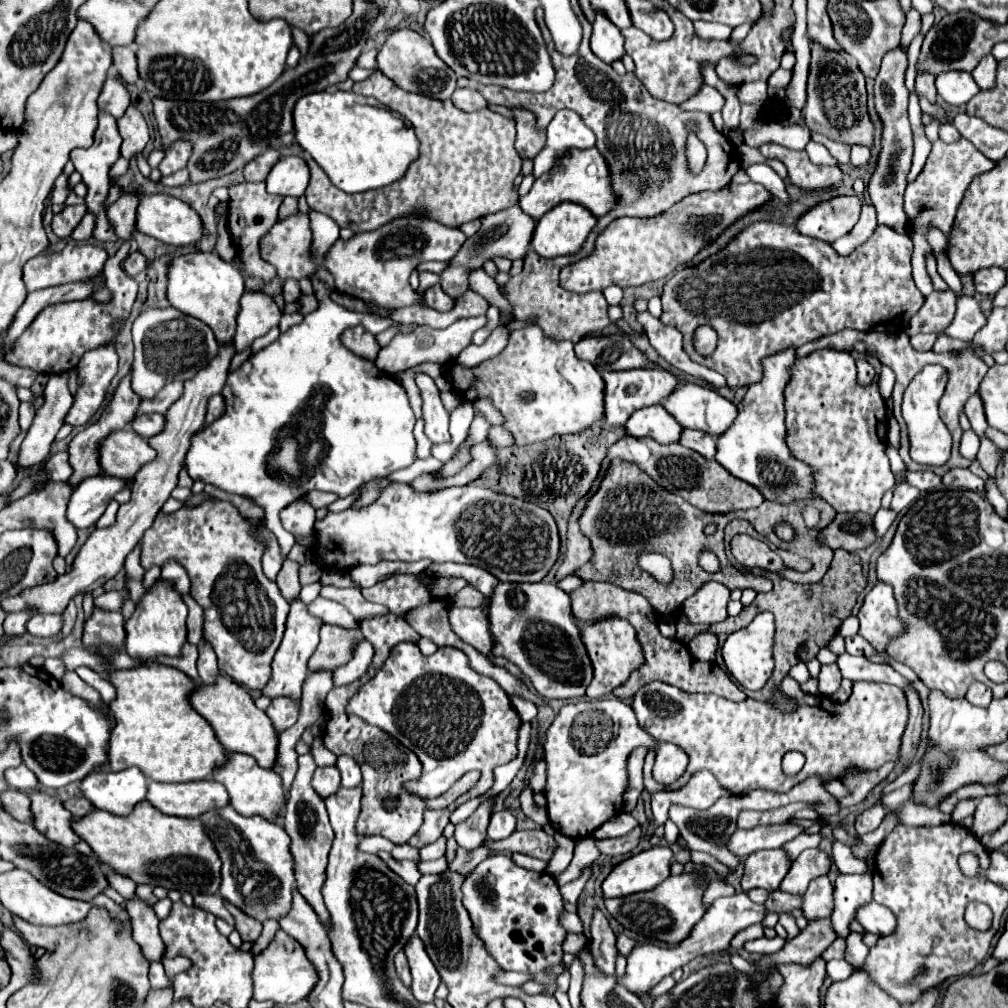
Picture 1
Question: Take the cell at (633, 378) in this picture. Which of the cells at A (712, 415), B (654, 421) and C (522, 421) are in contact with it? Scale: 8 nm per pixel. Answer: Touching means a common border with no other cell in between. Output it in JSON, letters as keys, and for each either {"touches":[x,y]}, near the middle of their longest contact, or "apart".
{"A":{"touches":[672,391]},"B":{"touches":[639,409]},"C":{"touches":[603,395]}}

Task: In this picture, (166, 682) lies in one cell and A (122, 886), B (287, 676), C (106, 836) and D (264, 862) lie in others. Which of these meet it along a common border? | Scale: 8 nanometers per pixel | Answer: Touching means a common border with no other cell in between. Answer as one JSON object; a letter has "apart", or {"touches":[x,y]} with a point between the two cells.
{"A":"apart","B":"apart","C":"apart","D":"apart"}

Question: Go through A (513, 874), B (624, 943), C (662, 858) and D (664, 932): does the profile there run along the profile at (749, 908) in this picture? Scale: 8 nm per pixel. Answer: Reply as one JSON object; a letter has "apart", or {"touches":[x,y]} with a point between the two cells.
{"A":"apart","B":{"touches":[632,949]},"C":"apart","D":{"touches":[688,935]}}

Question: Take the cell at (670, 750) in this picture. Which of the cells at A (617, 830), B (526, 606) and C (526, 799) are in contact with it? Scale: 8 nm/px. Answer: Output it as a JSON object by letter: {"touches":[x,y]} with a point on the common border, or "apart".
{"A":{"touches":[605,822]},"B":{"touches":[575,699]},"C":{"touches":[547,814]}}

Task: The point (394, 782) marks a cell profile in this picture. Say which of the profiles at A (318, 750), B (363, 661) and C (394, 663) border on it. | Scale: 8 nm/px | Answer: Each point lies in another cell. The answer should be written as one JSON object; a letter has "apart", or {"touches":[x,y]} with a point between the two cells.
{"A":{"touches":[326,747]},"B":{"touches":[347,684]},"C":{"touches":[395,739]}}

